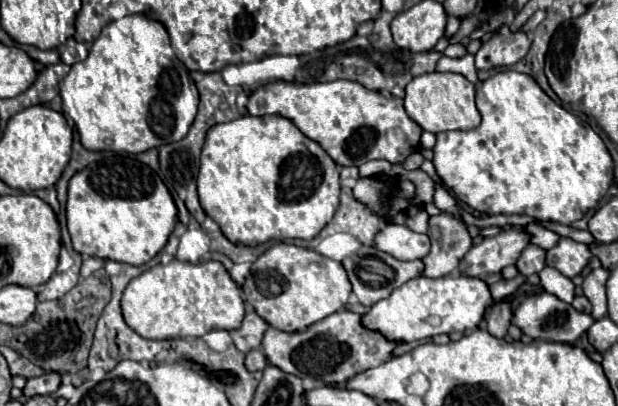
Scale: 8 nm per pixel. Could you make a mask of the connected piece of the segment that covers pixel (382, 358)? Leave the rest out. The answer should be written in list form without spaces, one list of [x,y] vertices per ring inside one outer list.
[[[346,309],[328,315],[306,331],[284,333],[274,327],[268,327],[262,337],[262,351],[270,365],[300,379],[306,379],[306,375],[310,375],[320,385],[340,385],[344,383],[344,379],[350,379],[360,371],[386,363],[388,359],[392,359],[394,345],[396,343],[386,341],[382,335],[364,331],[364,327],[360,327],[360,315]]]

